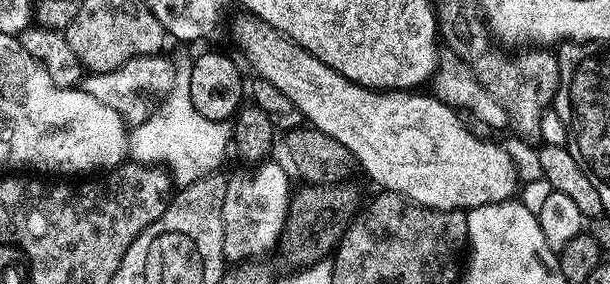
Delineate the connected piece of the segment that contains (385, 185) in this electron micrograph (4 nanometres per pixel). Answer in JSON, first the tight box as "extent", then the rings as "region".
{"extent":[234,16,518,211],"region":[[[243,16],[237,20],[234,26],[234,34],[237,42],[240,44],[241,50],[244,52],[244,58],[250,65],[256,69],[255,73],[261,78],[270,80],[270,84],[274,84],[274,88],[278,88],[278,92],[282,92],[298,108],[303,121],[309,127],[316,129],[318,132],[325,133],[326,136],[332,137],[343,148],[348,149],[352,153],[355,165],[368,173],[368,178],[372,182],[377,182],[380,185],[379,189],[384,192],[391,192],[393,194],[400,194],[403,198],[408,198],[411,202],[416,202],[419,206],[429,206],[435,210],[462,210],[469,211],[479,206],[486,204],[498,204],[499,202],[506,202],[517,197],[516,186],[518,187],[518,179],[516,174],[515,162],[511,159],[503,145],[495,146],[492,140],[488,138],[479,138],[474,136],[469,127],[465,126],[464,119],[452,107],[440,101],[439,98],[433,96],[431,93],[420,94],[424,92],[405,92],[402,90],[387,90],[385,92],[380,90],[370,90],[365,86],[358,86],[353,82],[346,80],[344,76],[338,72],[334,72],[332,68],[326,64],[322,64],[320,60],[313,54],[301,49],[296,42],[290,41],[284,35],[278,33],[270,24],[266,24],[260,18],[251,16]]]}

